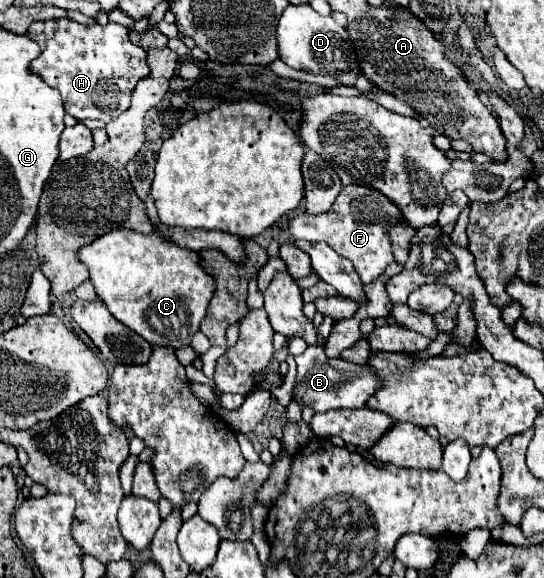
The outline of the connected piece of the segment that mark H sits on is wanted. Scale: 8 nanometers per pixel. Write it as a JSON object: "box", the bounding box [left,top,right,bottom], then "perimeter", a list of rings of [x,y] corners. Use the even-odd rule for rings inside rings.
{"box":[27,18,149,122],"perimeter":[[[71,18],[45,20],[45,22],[33,22],[27,30],[27,36],[33,38],[41,48],[41,56],[33,60],[31,70],[37,72],[51,88],[59,90],[65,104],[65,112],[79,122],[81,120],[109,122],[121,116],[131,104],[131,94],[135,90],[135,84],[149,74],[149,66],[145,62],[145,50],[129,40],[129,30],[125,26],[115,22],[109,22],[107,26],[99,26],[99,24],[85,26]]]}

